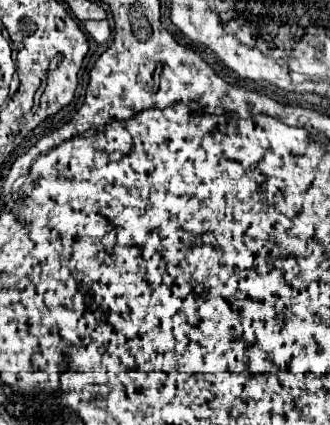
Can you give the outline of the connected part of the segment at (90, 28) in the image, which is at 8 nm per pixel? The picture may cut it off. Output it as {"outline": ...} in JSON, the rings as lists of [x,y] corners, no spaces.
{"outline":[[[87,21],[87,23],[83,25],[83,29],[85,29],[85,33],[91,35],[97,43],[105,43],[105,41],[109,39],[109,33],[111,33],[107,21]]]}

